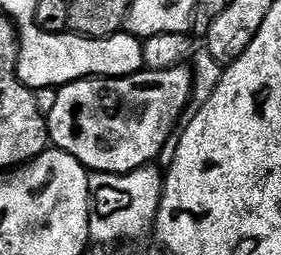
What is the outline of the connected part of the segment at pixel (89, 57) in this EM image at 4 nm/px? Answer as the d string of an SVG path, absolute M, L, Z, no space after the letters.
M33 20L18 28L18 79L33 91L57 89L89 78L122 78L134 74L136 64L136 39L127 31L108 38L85 38L71 31L52 34L42 30Z

